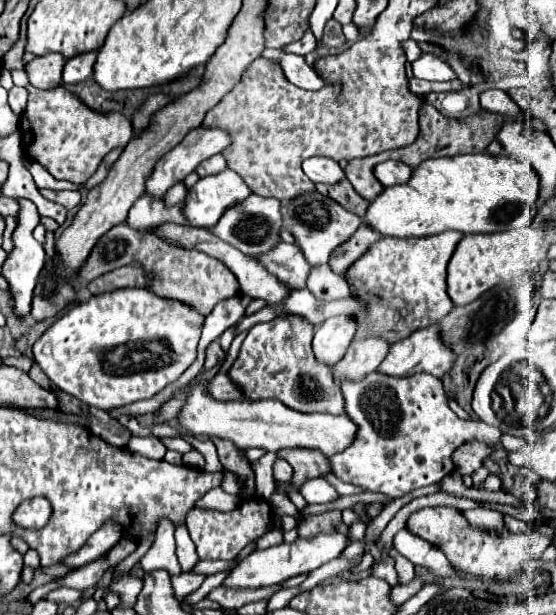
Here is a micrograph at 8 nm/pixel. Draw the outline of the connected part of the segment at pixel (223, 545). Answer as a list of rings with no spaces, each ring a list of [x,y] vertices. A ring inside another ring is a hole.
[[[245,500],[231,512],[193,508],[187,514],[187,530],[197,546],[201,560],[233,560],[251,540],[259,538],[271,520],[271,504],[267,500]]]

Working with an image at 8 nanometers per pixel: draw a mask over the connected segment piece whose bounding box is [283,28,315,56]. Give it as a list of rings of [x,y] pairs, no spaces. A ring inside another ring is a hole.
[[[307,28],[307,32],[303,34],[303,38],[299,42],[287,44],[283,50],[285,52],[293,52],[293,54],[301,54],[301,56],[307,56],[309,52],[313,52],[313,48],[315,48],[315,36],[313,36],[311,28]]]

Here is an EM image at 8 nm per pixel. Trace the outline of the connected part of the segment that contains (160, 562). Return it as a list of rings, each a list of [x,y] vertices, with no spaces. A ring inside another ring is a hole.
[[[161,520],[159,528],[155,532],[155,540],[147,554],[141,558],[141,566],[145,572],[167,568],[171,576],[181,574],[181,566],[175,556],[175,538],[173,538],[175,526],[169,520]]]

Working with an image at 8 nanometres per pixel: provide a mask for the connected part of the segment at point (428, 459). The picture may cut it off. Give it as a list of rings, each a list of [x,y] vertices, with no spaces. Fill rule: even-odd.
[[[371,372],[363,382],[343,384],[343,398],[345,398],[345,412],[355,420],[359,426],[359,434],[355,442],[339,452],[329,456],[329,466],[337,478],[349,484],[357,484],[367,488],[369,492],[383,492],[389,496],[405,496],[417,488],[437,484],[443,476],[453,472],[451,454],[465,442],[485,442],[489,446],[501,444],[501,430],[489,426],[481,420],[463,420],[447,406],[447,398],[443,392],[443,384],[439,378],[431,374],[413,374],[407,378],[383,378],[381,374]]]

